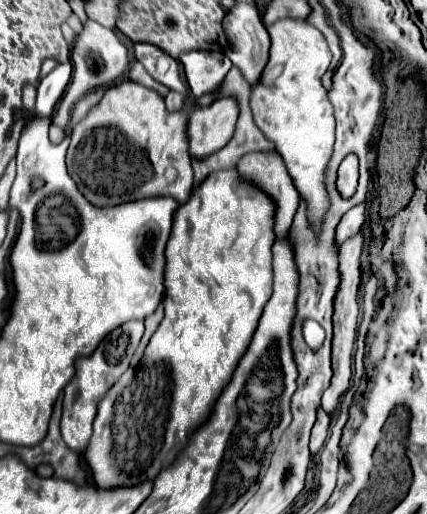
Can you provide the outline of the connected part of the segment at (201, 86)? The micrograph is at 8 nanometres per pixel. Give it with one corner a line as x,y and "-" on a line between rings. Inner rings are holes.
189,51
180,55
178,61
183,64
191,95
195,99
199,99
201,95
213,93
221,85
221,81
225,79
227,71
233,65
219,51
217,53
215,51

